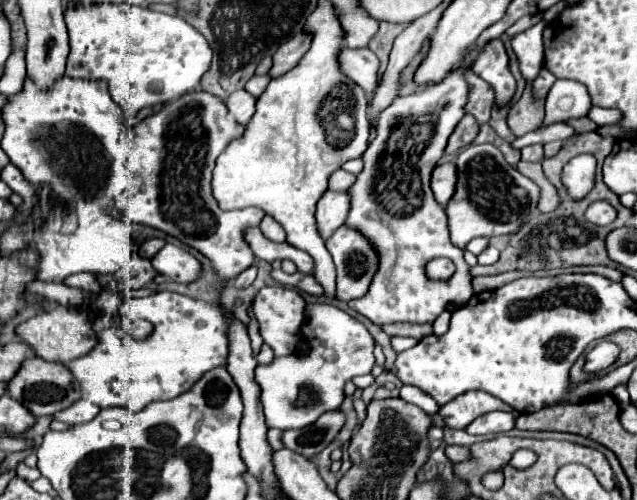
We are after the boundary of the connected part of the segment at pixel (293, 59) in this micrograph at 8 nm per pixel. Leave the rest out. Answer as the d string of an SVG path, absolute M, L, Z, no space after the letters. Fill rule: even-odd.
M301 32L293 36L289 42L285 42L279 48L279 52L275 52L275 62L273 62L273 68L269 70L269 76L275 78L291 70L301 60L301 56L307 52L307 48L309 48L309 34Z

